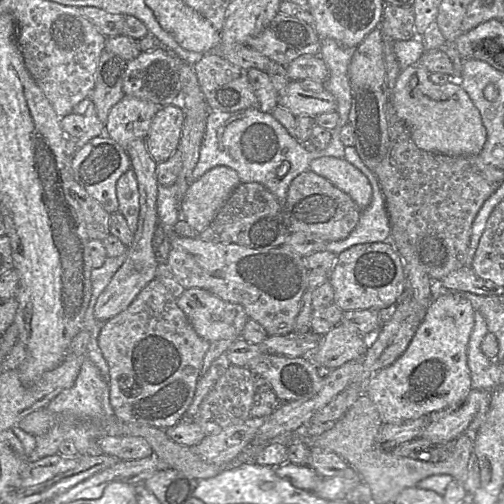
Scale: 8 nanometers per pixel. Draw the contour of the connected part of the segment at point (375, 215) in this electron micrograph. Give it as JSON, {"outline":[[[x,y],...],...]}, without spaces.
{"outline":[[[345,146],[344,159],[367,177],[372,188],[372,197],[370,203],[362,210],[359,222],[352,232],[342,240],[327,244],[325,251],[336,255],[354,245],[391,240],[384,196],[374,173],[363,163],[354,146]]]}

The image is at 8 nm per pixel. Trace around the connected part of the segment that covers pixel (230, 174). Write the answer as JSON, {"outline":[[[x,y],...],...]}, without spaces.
{"outline":[[[216,166],[192,181],[181,202],[185,222],[202,232],[240,183],[237,172],[226,166]]]}

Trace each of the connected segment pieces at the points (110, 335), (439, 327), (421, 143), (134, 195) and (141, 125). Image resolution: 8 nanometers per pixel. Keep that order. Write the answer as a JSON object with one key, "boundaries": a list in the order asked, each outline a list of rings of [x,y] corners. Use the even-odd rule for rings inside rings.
{"boundaries":[[[[159,280],[149,282],[124,310],[103,324],[98,336],[98,345],[109,369],[110,403],[115,417],[161,429],[167,429],[186,417],[209,343],[195,332],[178,307],[176,297]]],[[[446,292],[434,298],[407,350],[368,381],[365,394],[361,385],[349,383],[309,422],[337,421],[362,395],[368,395],[372,400],[384,424],[413,420],[456,407],[472,390],[467,350],[474,314],[473,306],[461,293]]],[[[412,65],[401,69],[393,91],[393,104],[397,116],[406,124],[414,143],[422,150],[453,156],[479,155],[487,139],[486,129],[479,111],[468,94],[455,81],[438,85],[431,82],[430,73],[421,65]]],[[[130,168],[116,182],[116,196],[119,212],[125,217],[129,229],[135,233],[140,213],[138,183],[134,171]]],[[[125,95],[110,109],[105,134],[126,149],[131,141],[146,138],[160,107],[163,106]]]]}

